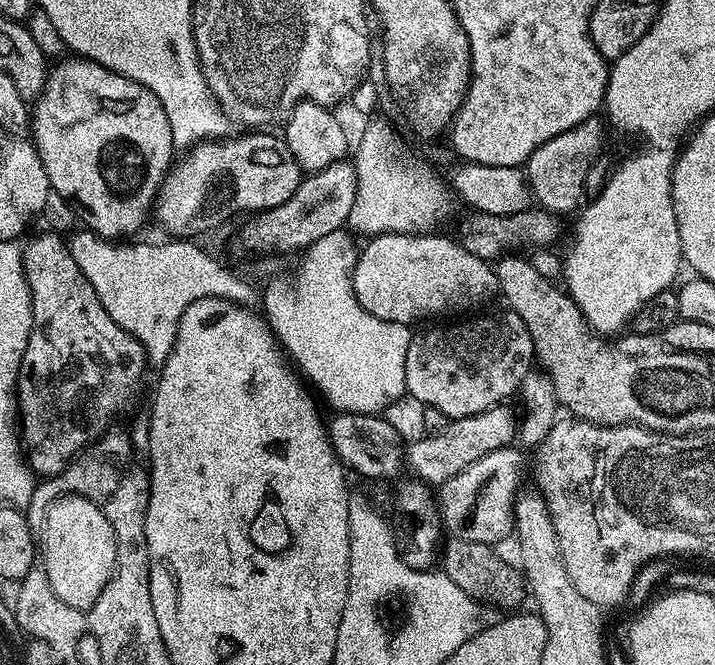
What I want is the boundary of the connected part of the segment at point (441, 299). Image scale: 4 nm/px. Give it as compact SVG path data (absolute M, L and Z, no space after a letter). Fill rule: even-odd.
M385 232L383 236L374 236L367 241L368 245L359 249L356 257L356 265L354 266L354 274L352 275L352 285L354 286L354 294L358 298L358 302L370 314L374 314L374 318L382 318L386 322L398 322L409 326L415 325L415 320L428 320L431 316L448 316L451 312L468 312L471 308L476 308L479 304L484 304L487 300L497 299L500 287L496 281L495 267L489 261L478 258L474 254L470 254L460 244L459 240L448 236L432 236L436 234L413 234L410 232Z

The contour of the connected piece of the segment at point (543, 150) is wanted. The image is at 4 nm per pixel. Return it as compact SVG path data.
M599 115L591 116L589 120L583 120L578 126L558 134L558 138L550 138L550 142L538 146L538 150L530 154L526 162L527 184L531 189L531 199L544 211L575 213L581 207L585 199L584 183L604 148L605 125L602 120L600 125L600 120Z

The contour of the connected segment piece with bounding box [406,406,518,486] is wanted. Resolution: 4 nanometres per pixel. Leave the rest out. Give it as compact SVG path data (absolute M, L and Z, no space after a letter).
M508 406L487 408L466 418L449 420L442 434L437 436L424 434L420 439L411 441L406 448L406 468L416 475L417 481L429 486L439 486L454 478L454 474L466 470L466 466L478 462L478 458L499 448L509 447L517 436L518 420L515 415L512 417Z

